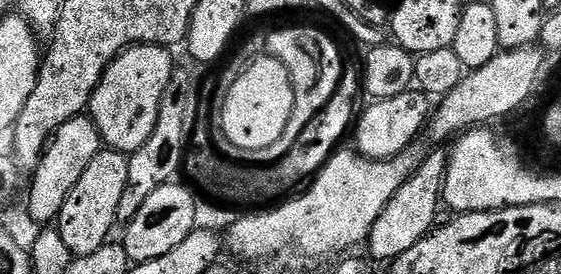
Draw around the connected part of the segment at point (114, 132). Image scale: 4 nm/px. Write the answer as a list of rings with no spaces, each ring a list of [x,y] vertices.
[[[131,45],[105,68],[87,113],[108,148],[131,155],[151,139],[159,119],[159,103],[175,68],[169,53],[172,52],[164,45]]]

